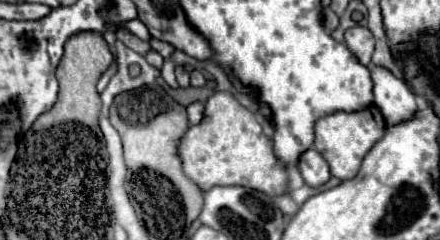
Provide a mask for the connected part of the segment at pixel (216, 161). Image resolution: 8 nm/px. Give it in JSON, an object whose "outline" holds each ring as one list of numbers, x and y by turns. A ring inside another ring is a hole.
{"outline":[[214,92,208,98,204,120,198,126,190,126,180,140,180,158,184,174,202,190,236,184,268,196,288,192,288,170,274,154,262,124,256,120,254,112,244,108,230,92]]}

